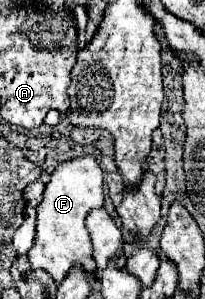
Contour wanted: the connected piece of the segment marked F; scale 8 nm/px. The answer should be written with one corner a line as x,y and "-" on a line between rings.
93,154
65,160
51,172
49,184
45,186
43,200
37,206
37,234
35,244
29,250
31,266
47,270
55,282
61,282
69,268
79,262
87,272
97,270
91,256
91,238
85,228
85,216
89,210
103,206
103,172

